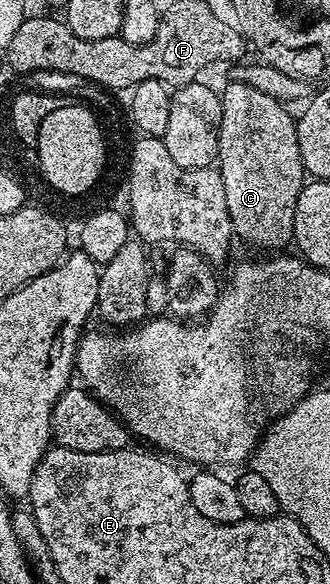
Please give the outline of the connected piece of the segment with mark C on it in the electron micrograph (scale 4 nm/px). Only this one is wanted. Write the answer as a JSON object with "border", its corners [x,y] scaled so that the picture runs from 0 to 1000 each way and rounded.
{"border":[[[706,142],[685,156],[667,158],[670,185],[676,200],[670,202],[670,219],[664,221],[664,255],[658,257],[655,284],[676,303],[676,324],[688,330],[688,365],[700,365],[706,380],[706,401],[721,411],[758,416],[767,423],[803,430],[791,433],[839,433],[873,425],[888,416],[888,387],[894,385],[894,351],[906,344],[906,330],[921,324],[930,312],[930,295],[912,264],[906,262],[906,235],[900,233],[900,214],[891,199],[876,199],[876,190],[839,170],[824,170],[803,156],[788,156],[779,149],[764,149],[755,142]]]}

